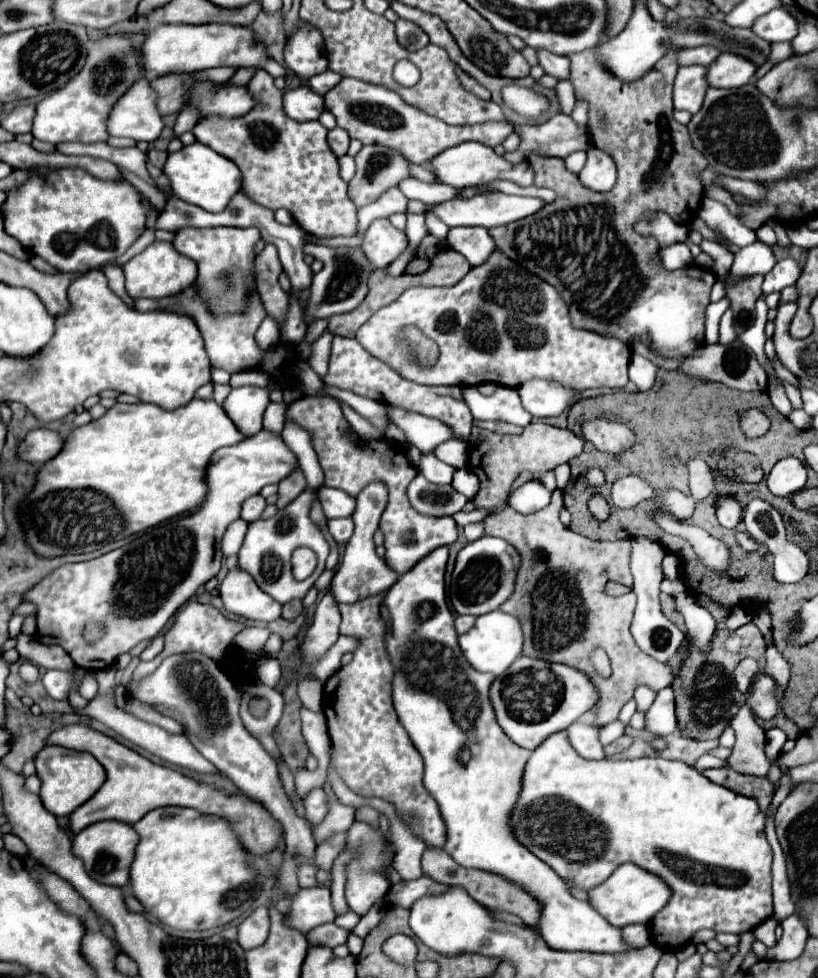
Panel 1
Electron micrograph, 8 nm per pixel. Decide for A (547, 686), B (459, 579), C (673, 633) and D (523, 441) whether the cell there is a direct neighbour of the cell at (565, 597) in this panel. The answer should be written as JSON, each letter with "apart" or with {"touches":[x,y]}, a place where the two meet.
{"A":{"touches":[574,668]},"B":{"touches":[518,565]},"C":{"touches":[633,636]},"D":{"touches":[501,510]}}

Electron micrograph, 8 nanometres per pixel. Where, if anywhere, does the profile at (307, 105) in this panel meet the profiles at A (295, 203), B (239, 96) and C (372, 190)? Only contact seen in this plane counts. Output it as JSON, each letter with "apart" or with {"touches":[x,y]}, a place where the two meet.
{"A":{"touches":[291,117]},"B":"apart","C":"apart"}

